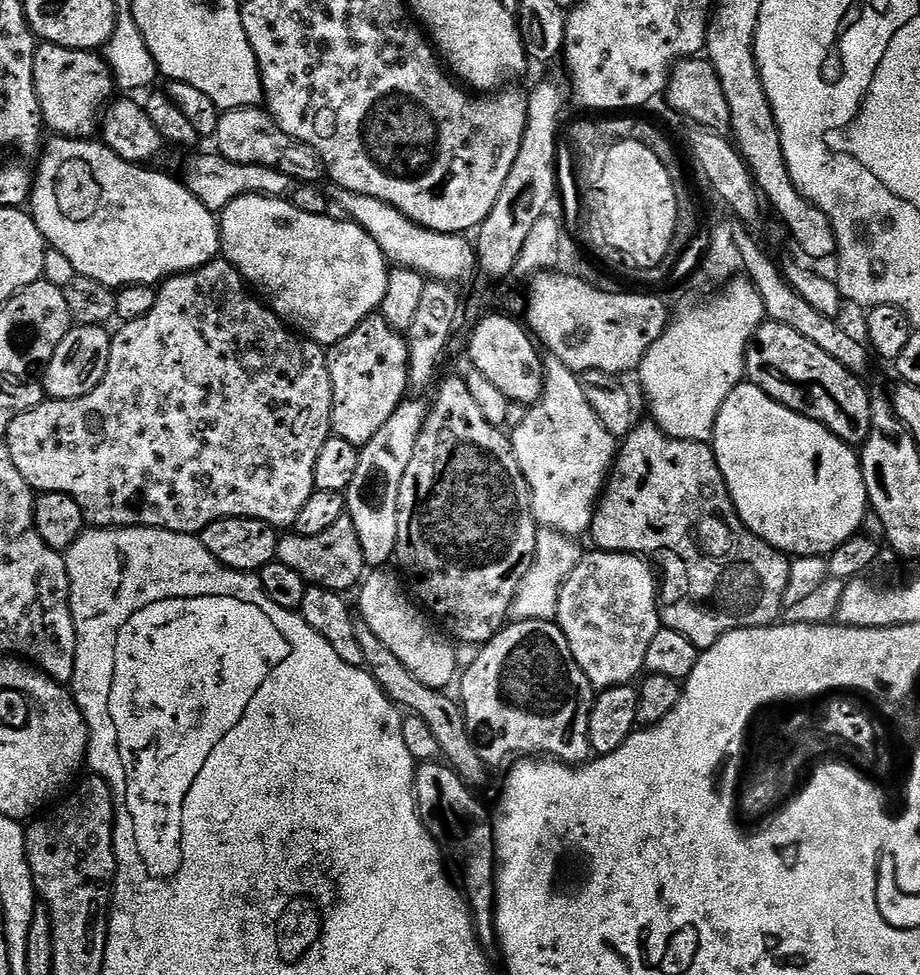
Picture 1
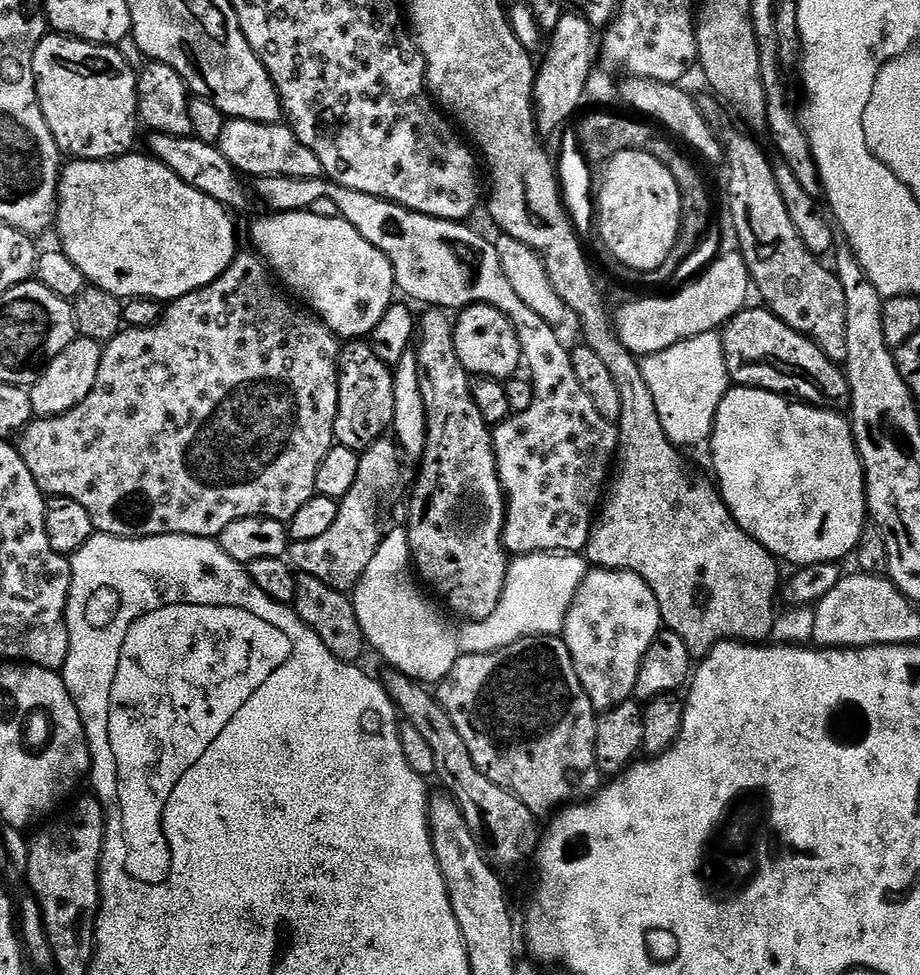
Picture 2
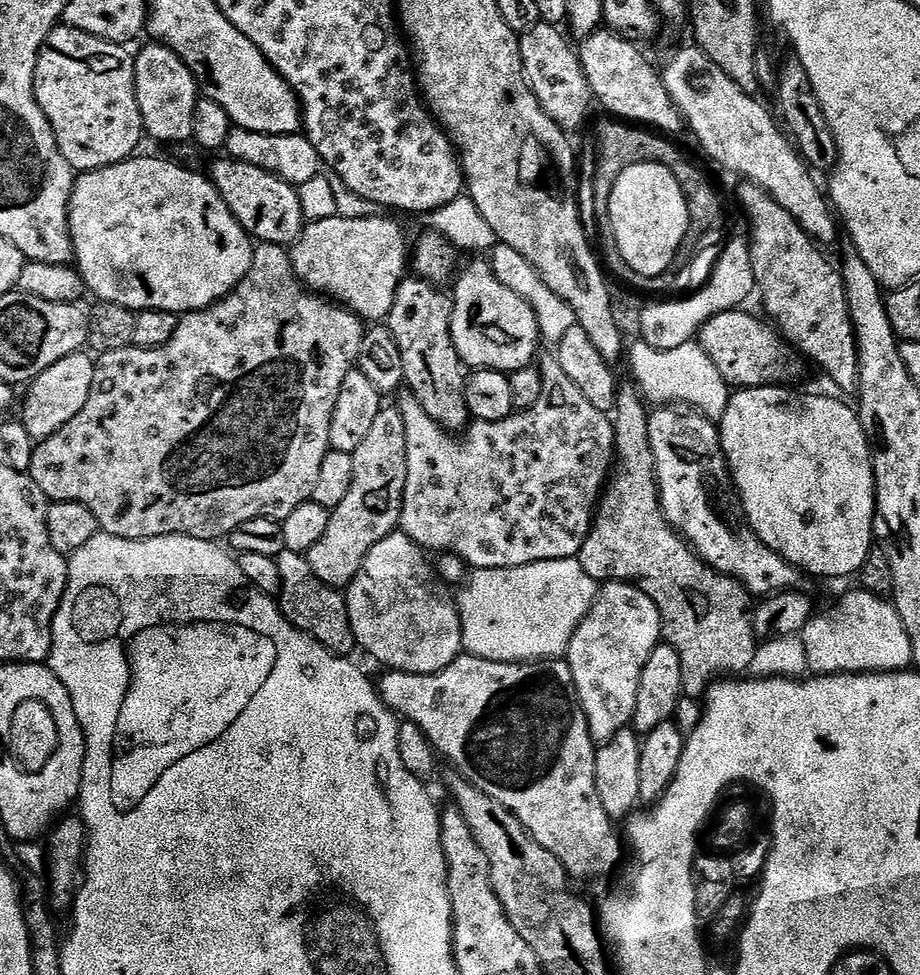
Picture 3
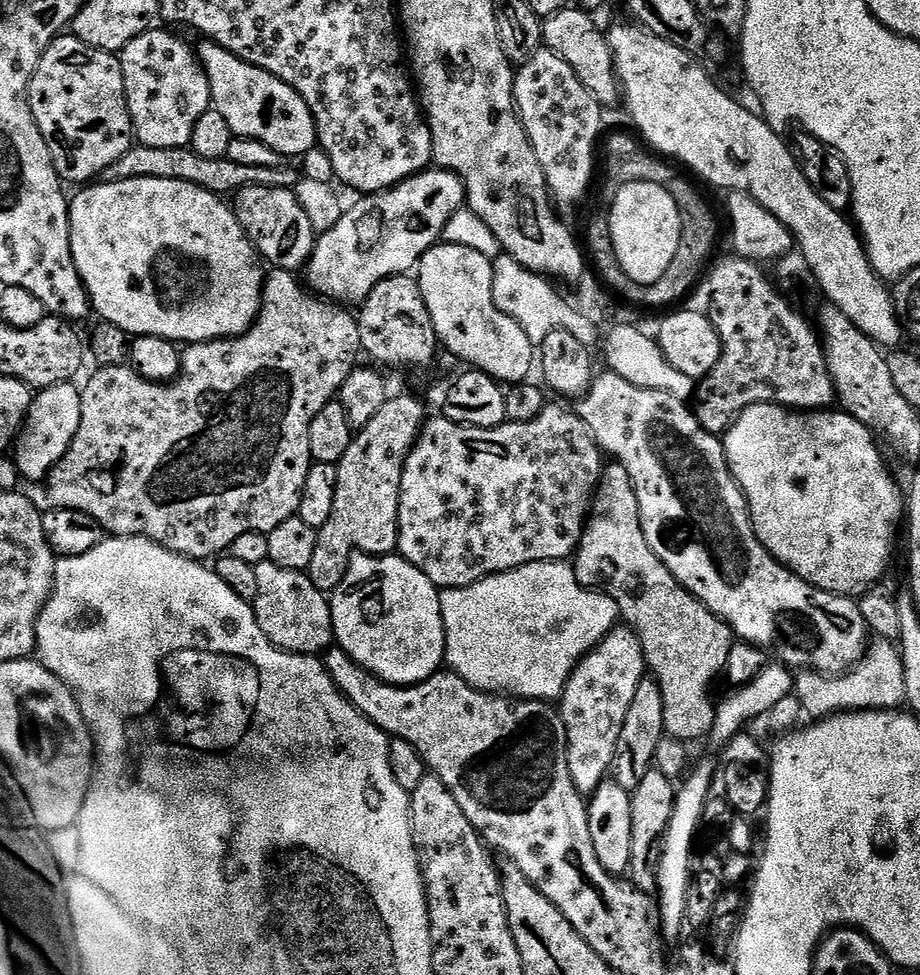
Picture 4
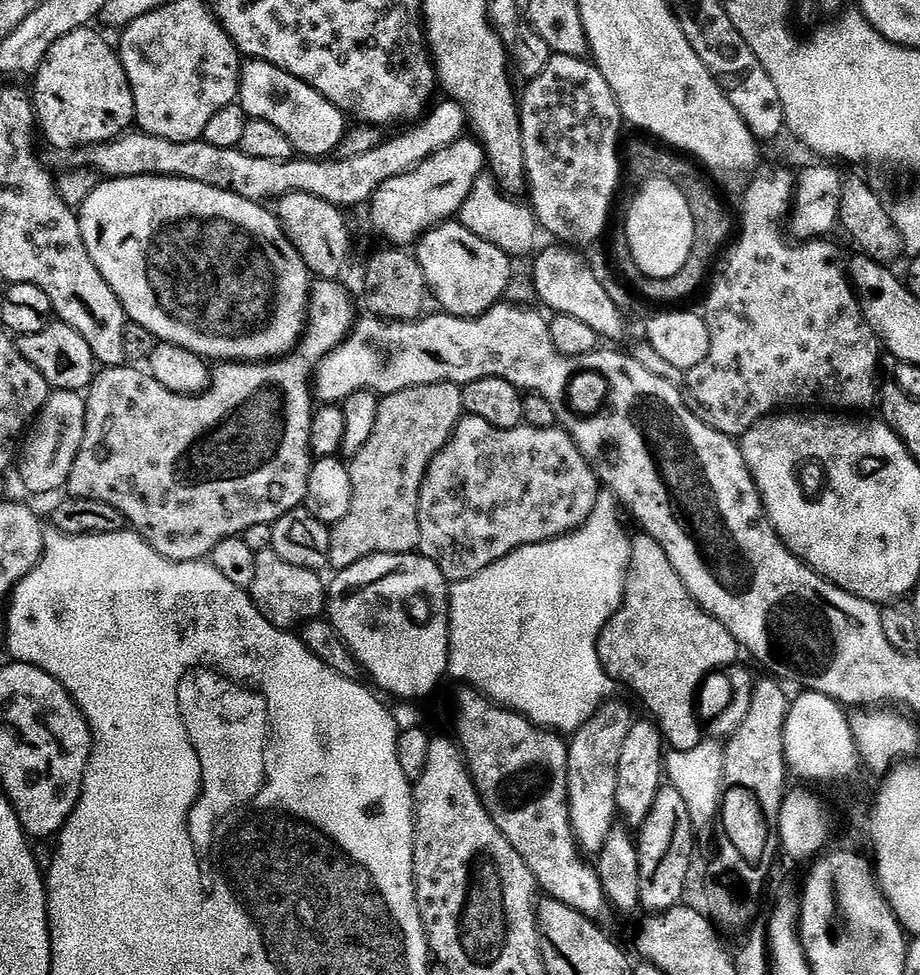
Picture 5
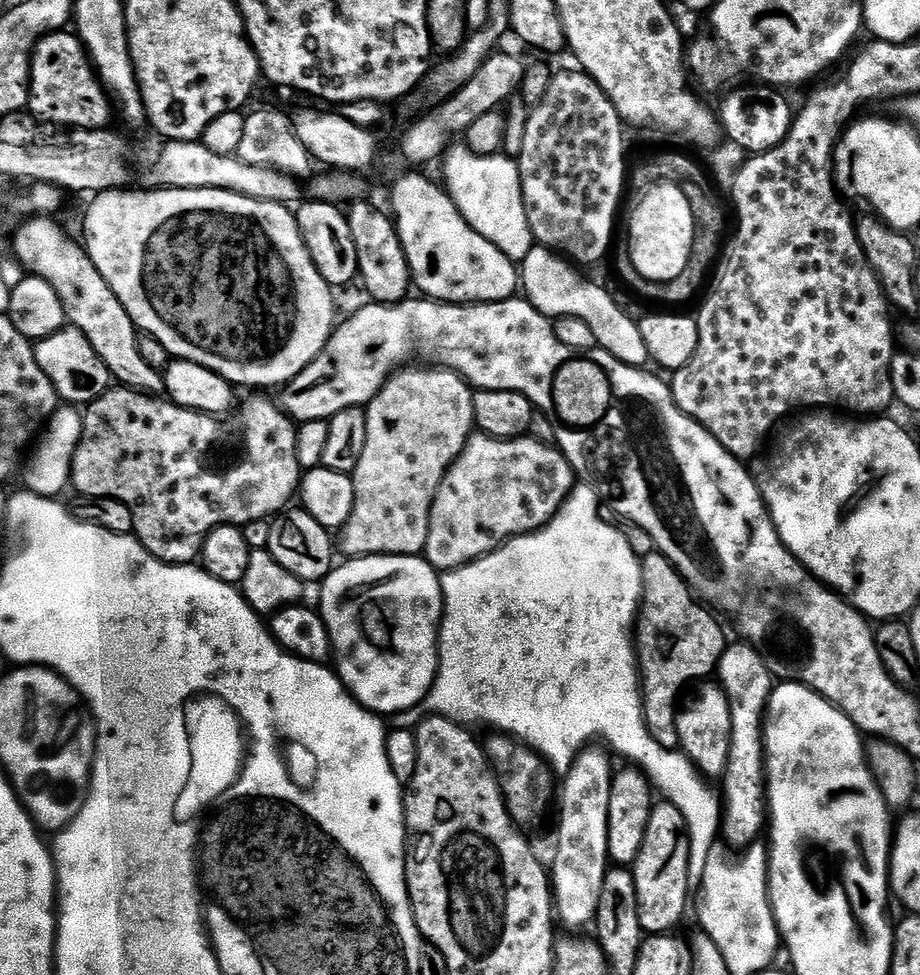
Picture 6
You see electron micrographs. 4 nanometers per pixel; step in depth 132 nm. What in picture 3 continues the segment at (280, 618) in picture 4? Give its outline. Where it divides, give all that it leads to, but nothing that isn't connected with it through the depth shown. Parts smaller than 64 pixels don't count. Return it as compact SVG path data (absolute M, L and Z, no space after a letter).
M287 550L280 553L276 557L276 565L280 571L280 594L278 603L280 613L290 621L300 632L305 632L312 639L320 643L322 648L328 649L329 652L336 653L337 656L345 658L351 657L352 651L357 651L356 635L350 626L350 618L348 617L348 601L343 591L330 587L326 582L322 582L318 578L318 574L314 574L314 570L310 570L307 555L298 552L289 552Z

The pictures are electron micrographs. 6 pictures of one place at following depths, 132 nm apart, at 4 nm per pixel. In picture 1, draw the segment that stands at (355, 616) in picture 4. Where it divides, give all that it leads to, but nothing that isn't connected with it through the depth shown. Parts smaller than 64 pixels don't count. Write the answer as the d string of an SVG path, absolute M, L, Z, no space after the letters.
M372 570L363 577L358 588L359 619L370 630L374 630L374 634L378 634L379 640L394 653L394 658L398 658L398 662L402 662L402 666L406 666L406 670L410 670L410 674L422 682L422 686L447 689L447 684L452 680L453 641L443 631L440 633L432 629L433 621L417 607L405 585L401 581L400 585L390 573L384 571L388 570Z

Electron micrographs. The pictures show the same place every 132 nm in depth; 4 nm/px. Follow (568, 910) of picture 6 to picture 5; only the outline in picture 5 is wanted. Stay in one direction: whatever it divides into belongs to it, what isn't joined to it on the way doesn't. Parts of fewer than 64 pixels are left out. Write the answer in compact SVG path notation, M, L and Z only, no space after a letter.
M612 703L601 704L568 744L568 808L576 843L585 853L599 854L618 820L616 775L622 742L626 742L626 734L630 734L634 715L626 705Z

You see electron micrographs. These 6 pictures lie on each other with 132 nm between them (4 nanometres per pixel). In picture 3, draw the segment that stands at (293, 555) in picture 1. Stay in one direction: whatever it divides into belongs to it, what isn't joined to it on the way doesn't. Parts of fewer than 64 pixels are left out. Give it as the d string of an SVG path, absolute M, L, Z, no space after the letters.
M381 407L380 413L374 418L374 426L362 438L362 442L352 453L354 474L350 482L350 490L346 490L346 498L342 498L340 505L331 509L326 534L307 552L308 565L322 582L337 590L347 589L352 579L358 574L366 554L382 538L386 538L400 526L400 511L404 501L404 487L406 486L406 426L402 422L399 407Z

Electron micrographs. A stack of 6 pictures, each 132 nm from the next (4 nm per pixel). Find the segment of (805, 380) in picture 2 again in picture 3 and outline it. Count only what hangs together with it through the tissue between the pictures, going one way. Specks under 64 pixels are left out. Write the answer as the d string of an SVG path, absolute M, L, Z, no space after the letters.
M745 310L719 312L701 325L698 343L718 366L722 378L737 389L788 386L800 376L801 357L791 344L782 339L781 333L771 323L763 324Z

